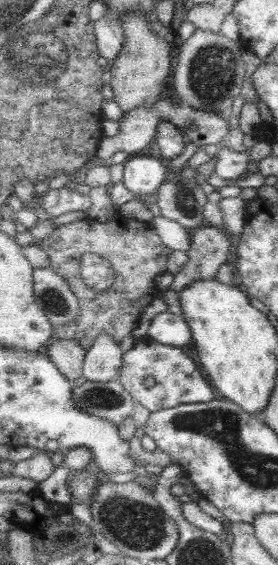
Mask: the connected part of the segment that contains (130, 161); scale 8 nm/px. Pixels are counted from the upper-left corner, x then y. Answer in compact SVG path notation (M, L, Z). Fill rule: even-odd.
M132 155L125 161L124 183L136 194L137 200L152 197L168 174L164 160L145 155Z

